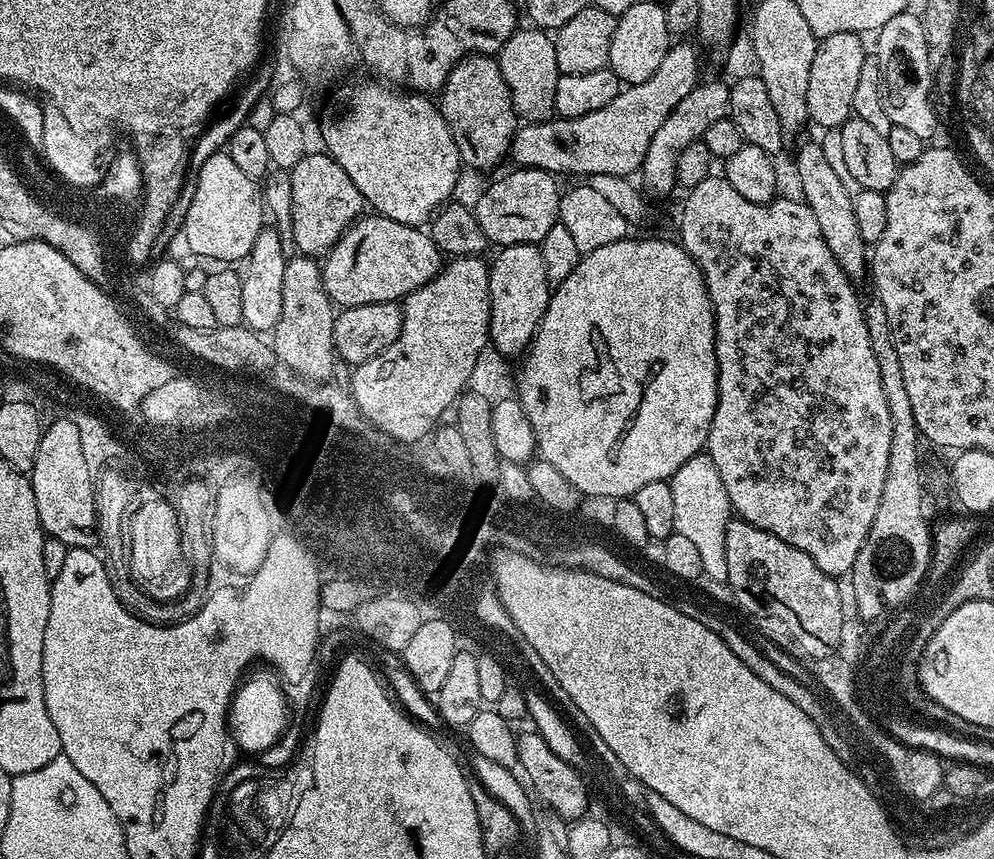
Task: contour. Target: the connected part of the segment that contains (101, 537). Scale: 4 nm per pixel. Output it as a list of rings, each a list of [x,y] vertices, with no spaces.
[[[123,473],[108,474],[104,478],[104,482],[96,487],[96,532],[98,533],[99,547],[103,552],[102,559],[110,578],[110,586],[118,598],[118,602],[122,602],[122,606],[131,616],[136,616],[148,624],[161,626],[171,624],[177,619],[175,608],[177,605],[148,596],[132,579],[129,568],[129,545],[126,543],[126,517],[130,512],[128,503],[132,500],[134,488],[124,485],[122,475]]]

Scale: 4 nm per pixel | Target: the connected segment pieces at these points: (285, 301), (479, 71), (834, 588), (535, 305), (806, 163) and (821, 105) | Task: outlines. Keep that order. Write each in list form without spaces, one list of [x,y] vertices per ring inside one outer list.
[[[289,255],[282,279],[282,312],[270,332],[270,345],[277,358],[304,380],[327,381],[332,367],[338,364],[336,348],[332,345],[335,321],[336,312],[324,289],[321,265],[311,256]]]
[[[466,56],[458,61],[454,70],[446,78],[444,87],[438,93],[438,107],[450,134],[454,138],[454,146],[458,146],[458,154],[465,165],[472,168],[496,168],[509,155],[512,139],[516,137],[518,117],[512,108],[510,90],[502,78],[500,61],[496,56]]]
[[[733,518],[726,526],[726,574],[727,587],[732,587],[731,595],[736,596],[746,612],[754,617],[769,616],[770,619],[777,620],[781,624],[779,627],[795,640],[796,647],[818,654],[829,654],[840,649],[841,625],[844,618],[839,593],[842,588],[837,577],[827,576],[822,570],[818,570],[810,554],[802,554],[802,550],[790,546],[790,542],[782,542],[782,538],[774,538],[774,534],[758,530],[758,526],[750,526],[750,522]]]
[[[510,244],[499,249],[500,252],[490,260],[488,281],[490,282],[490,322],[488,339],[505,358],[519,357],[532,342],[538,326],[546,314],[546,306],[552,297],[553,285],[546,278],[546,262],[542,262],[539,244]]]
[[[808,140],[796,152],[796,180],[800,183],[799,195],[808,205],[810,214],[818,218],[818,227],[822,229],[822,238],[830,246],[830,254],[849,281],[865,279],[870,268],[870,248],[864,243],[858,230],[858,221],[854,219],[854,202],[846,194],[841,169],[824,153],[824,148]]]
[[[856,30],[839,32],[823,37],[816,45],[814,62],[810,65],[810,82],[806,89],[806,110],[809,121],[820,128],[839,130],[854,113],[854,89],[858,86],[858,73],[862,70],[862,62],[866,49],[861,33]]]

